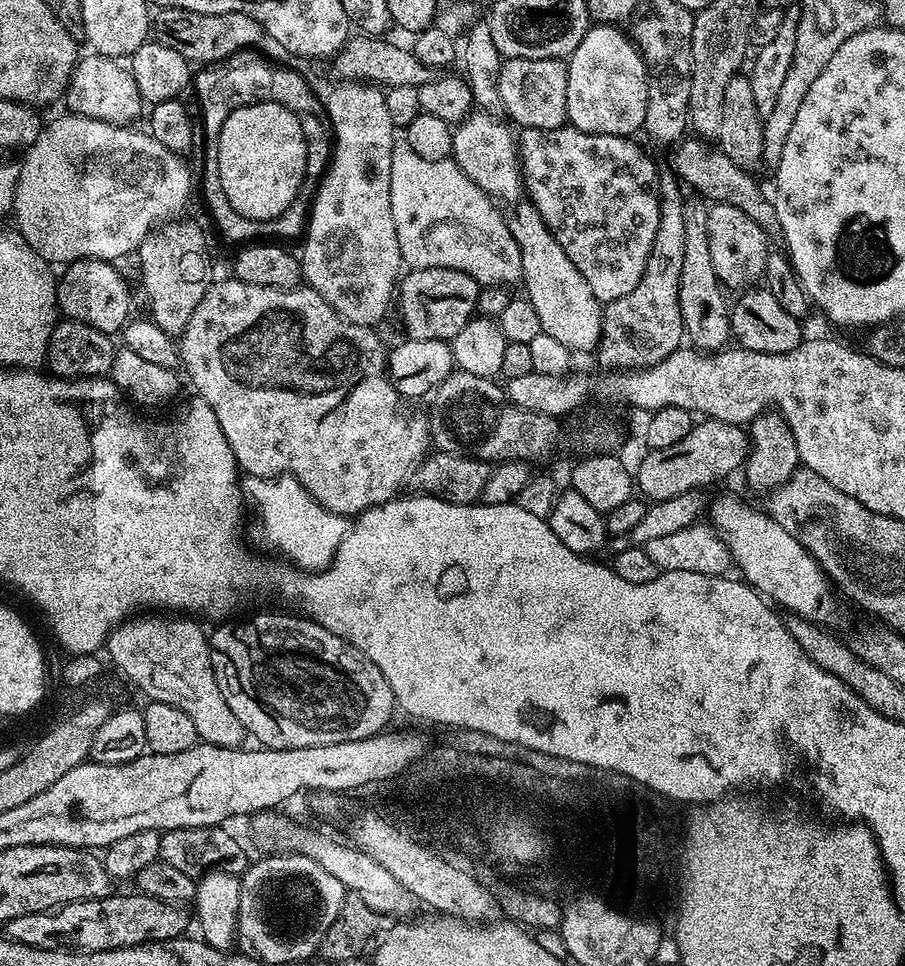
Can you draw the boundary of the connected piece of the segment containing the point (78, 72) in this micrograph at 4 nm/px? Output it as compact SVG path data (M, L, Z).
M88 54L86 58L81 57L65 89L64 102L69 106L67 109L73 115L106 122L116 127L133 125L136 122L134 120L143 113L144 101L131 71L118 64L121 63L109 56Z

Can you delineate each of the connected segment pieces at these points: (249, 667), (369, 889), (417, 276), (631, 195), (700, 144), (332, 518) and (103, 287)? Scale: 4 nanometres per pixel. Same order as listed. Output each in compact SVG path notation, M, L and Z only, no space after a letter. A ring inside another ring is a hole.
M260 612L241 624L220 622L208 636L208 657L226 698L226 706L234 710L234 718L242 722L245 733L265 748L294 750L306 746L330 746L338 742L350 742L376 736L385 731L397 711L396 695L390 682L350 642L330 634L321 624L303 615L283 616L280 612Z
M284 810L255 813L250 823L252 823L252 840L261 848L259 850L261 853L293 852L299 856L309 856L311 860L318 862L318 866L322 866L322 870L334 874L334 878L342 882L345 890L362 896L363 901L375 912L381 912L393 918L408 918L411 917L408 915L418 908L418 902L410 894L410 890L406 890L406 886L402 886L402 882L398 882L398 878L394 878L394 874L386 870L386 866L374 862L374 858L370 858L370 854L366 854L361 848L348 842L343 844L342 841L335 840L330 833L319 832L308 824L299 824L294 817L287 816Z
M414 268L399 281L400 320L409 340L452 341L476 316L481 285L473 276L453 268Z
M571 126L543 130L524 128L518 136L520 170L524 178L524 192L527 199L531 200L533 206L538 210L538 214L542 214L542 222L546 222L550 234L554 234L558 246L562 246L562 250L566 250L566 258L570 258L570 262L574 262L574 266L578 266L578 274L582 274L582 278L586 278L590 290L594 290L594 298L598 298L601 302L622 298L622 294L630 294L630 290L634 290L634 286L638 286L638 282L644 273L650 250L654 246L654 234L658 230L658 222L660 221L658 168L652 165L651 158L644 156L643 150L634 141L635 139L627 136L590 134Z
M699 138L688 139L681 139L671 149L671 152L673 151L671 171L675 172L687 187L689 184L688 188L693 193L700 193L706 201L738 206L738 210L742 210L742 214L750 214L750 218L754 218L754 222L758 222L758 226L762 226L762 230L768 235L768 239L773 245L783 245L784 235L782 226L778 222L776 205L770 199L769 193L767 196L760 189L759 182L752 177L753 173L749 169L730 162L730 158L726 158L726 154L722 154L719 150L708 152L709 145L705 141Z
M245 475L242 487L250 505L250 512L256 515L256 536L264 548L277 552L277 557L283 558L287 563L310 572L318 572L321 568L332 563L334 554L347 534L350 524L345 517L326 510L317 500L308 493L303 486L292 476L250 476Z
M75 260L73 264L59 273L56 282L56 306L61 317L78 322L86 322L86 326L94 326L94 330L102 330L110 337L123 333L132 312L132 296L128 293L128 284L119 272L115 263L107 260Z

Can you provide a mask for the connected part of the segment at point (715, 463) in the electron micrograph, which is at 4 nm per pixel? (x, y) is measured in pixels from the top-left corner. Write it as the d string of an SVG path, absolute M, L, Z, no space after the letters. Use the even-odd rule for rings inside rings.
M704 418L693 423L690 434L673 446L651 449L634 480L645 499L663 502L680 494L704 490L707 484L724 480L731 472L739 473L748 459L749 447L749 433L741 425Z

